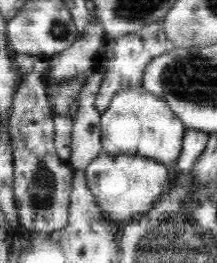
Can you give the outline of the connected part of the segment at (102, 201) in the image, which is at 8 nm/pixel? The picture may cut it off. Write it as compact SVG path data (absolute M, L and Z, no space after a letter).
M101 152L84 171L88 188L97 206L119 223L152 208L156 198L170 185L173 169L148 157Z

